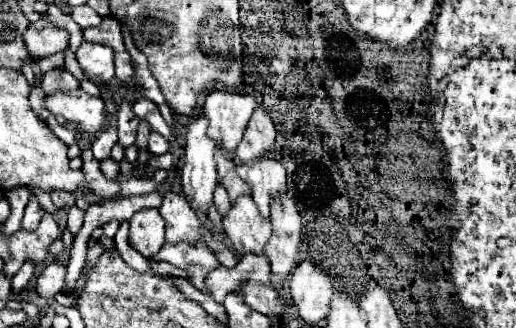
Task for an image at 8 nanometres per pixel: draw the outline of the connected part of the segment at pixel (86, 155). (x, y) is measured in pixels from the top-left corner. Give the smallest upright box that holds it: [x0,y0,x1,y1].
[81,149,121,199]

